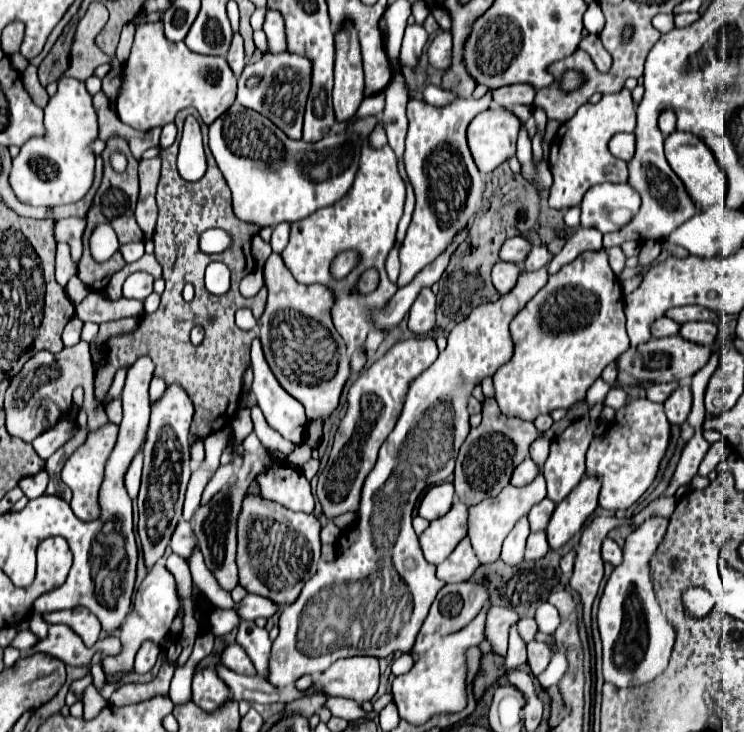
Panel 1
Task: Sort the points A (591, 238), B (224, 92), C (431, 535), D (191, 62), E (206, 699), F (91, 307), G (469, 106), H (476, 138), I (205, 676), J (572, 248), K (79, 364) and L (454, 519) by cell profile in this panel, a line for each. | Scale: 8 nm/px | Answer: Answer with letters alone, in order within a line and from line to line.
A J
B D
C L
E I
F
G
H
K

